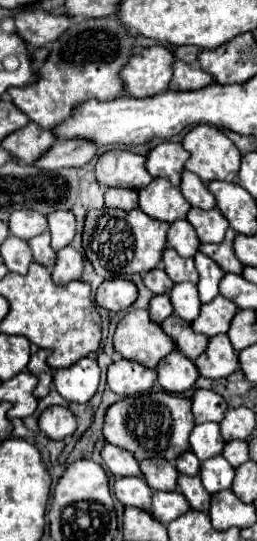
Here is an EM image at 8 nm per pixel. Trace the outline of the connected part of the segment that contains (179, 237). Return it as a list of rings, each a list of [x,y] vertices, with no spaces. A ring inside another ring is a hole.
[[[176,220],[174,224],[170,224],[168,246],[174,248],[182,258],[194,258],[194,254],[198,252],[200,240],[196,232],[190,228],[188,220]]]

